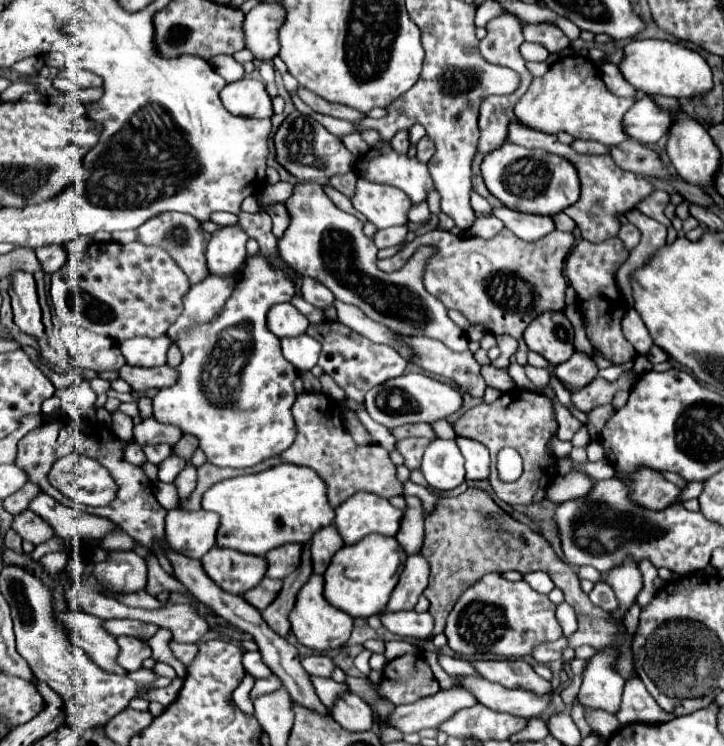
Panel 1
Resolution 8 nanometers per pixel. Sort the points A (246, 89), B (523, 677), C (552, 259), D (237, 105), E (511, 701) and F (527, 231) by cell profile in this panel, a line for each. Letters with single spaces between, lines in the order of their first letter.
A D
B
C
E
F

